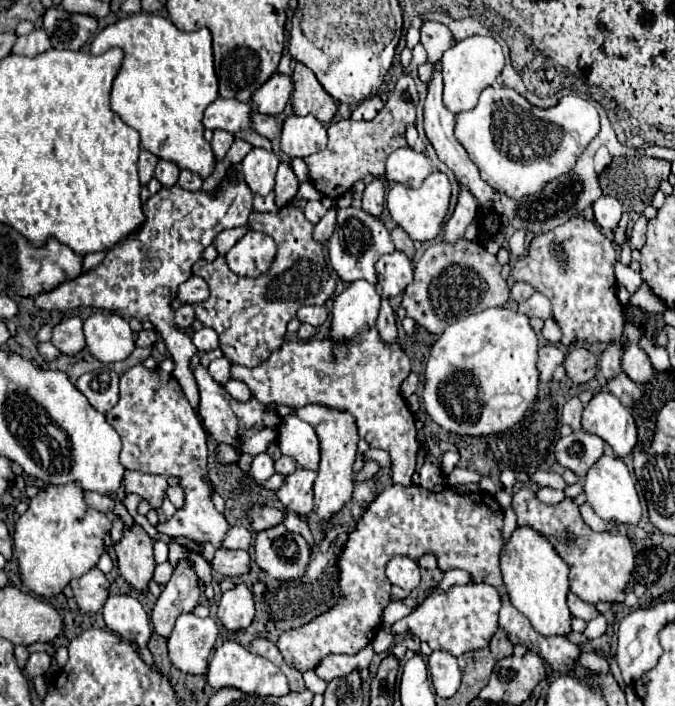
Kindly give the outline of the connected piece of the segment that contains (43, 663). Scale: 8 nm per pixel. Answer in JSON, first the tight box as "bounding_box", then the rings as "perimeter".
{"bounding_box":[26,652,50,678],"perimeter":[[[34,652],[30,654],[28,662],[26,662],[26,674],[30,678],[36,678],[36,676],[42,676],[48,668],[50,668],[50,656],[44,654],[44,652]]]}

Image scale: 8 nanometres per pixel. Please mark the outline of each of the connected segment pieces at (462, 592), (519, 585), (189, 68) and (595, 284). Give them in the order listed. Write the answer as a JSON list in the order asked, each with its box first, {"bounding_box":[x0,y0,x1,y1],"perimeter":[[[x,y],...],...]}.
[{"bounding_box":[406,584,500,656],"perimeter":[[[466,584],[452,586],[448,592],[432,592],[424,598],[424,602],[406,616],[406,630],[426,642],[432,650],[446,650],[452,656],[460,656],[470,650],[480,650],[490,644],[498,628],[498,610],[500,596],[490,584]]]},{"bounding_box":[500,526,572,636],"perimeter":[[[518,526],[512,536],[502,542],[500,570],[510,602],[530,620],[536,632],[544,636],[564,636],[570,632],[572,616],[566,606],[570,568],[546,536],[538,534],[534,528]]]},{"bounding_box":[90,12,218,180],"perimeter":[[[138,12],[106,26],[90,44],[92,54],[106,52],[110,48],[122,48],[126,58],[112,86],[112,110],[140,134],[140,146],[152,152],[160,160],[168,160],[176,164],[180,170],[190,170],[206,180],[218,160],[212,152],[210,142],[204,138],[202,116],[204,108],[218,98],[218,78],[214,72],[212,58],[212,36],[208,28],[200,28],[198,32],[180,32],[168,18],[155,13]]]},{"bounding_box":[512,216,624,344],"perimeter":[[[576,216],[566,224],[534,236],[528,254],[518,258],[512,276],[524,280],[542,292],[552,302],[552,316],[562,328],[562,344],[572,342],[618,342],[624,330],[622,304],[616,298],[614,278],[616,250],[612,242],[600,232],[600,228]]]}]

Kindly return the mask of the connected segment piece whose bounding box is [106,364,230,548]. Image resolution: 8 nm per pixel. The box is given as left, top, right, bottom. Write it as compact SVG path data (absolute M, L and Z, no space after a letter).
M142 364L130 368L120 376L120 400L106 414L106 420L122 440L120 464L126 470L178 478L178 484L184 488L184 506L176 510L168 524L158 524L156 528L166 536L194 538L220 548L230 526L212 502L204 428L176 378L162 368L148 370Z

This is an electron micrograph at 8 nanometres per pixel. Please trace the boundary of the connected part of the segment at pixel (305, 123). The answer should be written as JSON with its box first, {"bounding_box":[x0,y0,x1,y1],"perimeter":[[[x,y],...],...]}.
{"bounding_box":[280,116,326,158],"perimeter":[[[290,116],[282,126],[280,148],[290,158],[306,158],[326,148],[326,126],[314,116]]]}

